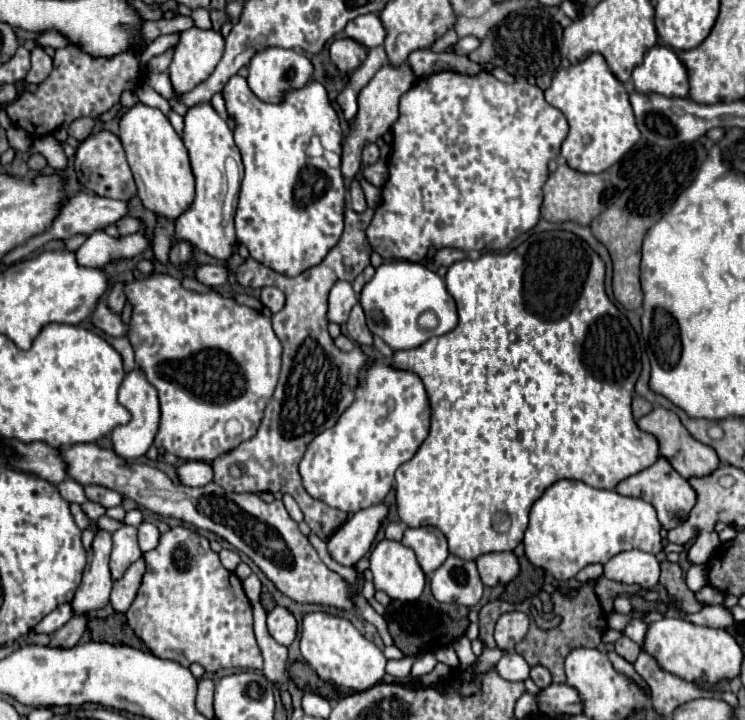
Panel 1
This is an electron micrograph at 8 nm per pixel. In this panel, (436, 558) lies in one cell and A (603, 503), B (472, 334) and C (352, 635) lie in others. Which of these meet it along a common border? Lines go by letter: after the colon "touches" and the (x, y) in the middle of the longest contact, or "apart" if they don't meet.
A: apart
B: touches (438, 529)
C: apart

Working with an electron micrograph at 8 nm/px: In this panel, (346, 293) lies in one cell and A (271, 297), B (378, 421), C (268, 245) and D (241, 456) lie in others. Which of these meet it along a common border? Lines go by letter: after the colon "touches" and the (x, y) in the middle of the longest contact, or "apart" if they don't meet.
A: apart
B: apart
C: apart
D: touches (328, 294)

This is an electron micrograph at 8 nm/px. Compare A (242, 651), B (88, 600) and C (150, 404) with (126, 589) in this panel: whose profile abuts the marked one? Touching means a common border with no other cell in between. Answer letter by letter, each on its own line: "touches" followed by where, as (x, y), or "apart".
A: touches (141, 584)
B: touches (110, 592)
C: apart

